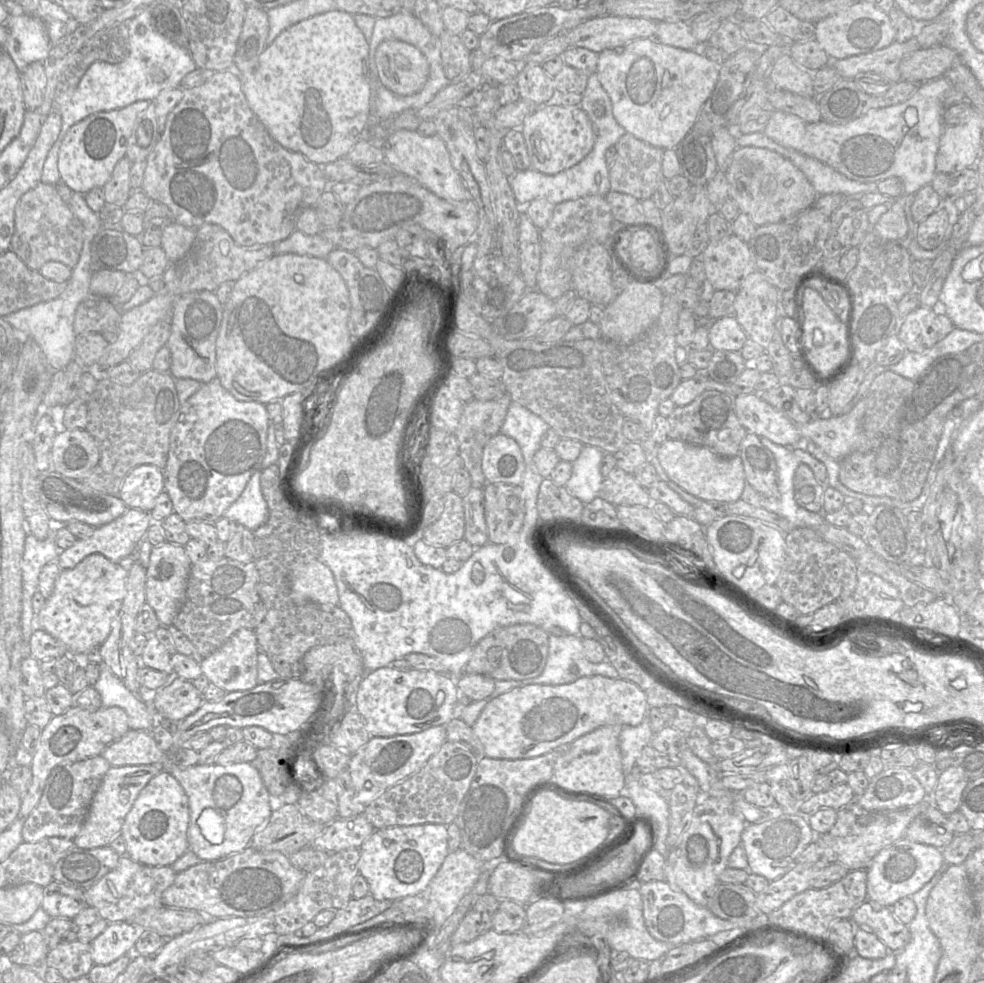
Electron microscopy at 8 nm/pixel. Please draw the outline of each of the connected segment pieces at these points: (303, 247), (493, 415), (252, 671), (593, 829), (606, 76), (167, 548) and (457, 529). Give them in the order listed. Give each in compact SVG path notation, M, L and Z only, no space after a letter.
M297 229L288 238L273 246L274 255L294 253L318 258L326 258L335 249L334 244L321 234L307 235Z
M506 392L498 399L481 401L473 398L463 405L454 434L458 440L458 455L462 458L463 467L471 477L472 487L484 487L486 484L486 478L481 466L483 449L489 439L500 432L511 401L509 394Z
M242 628L219 649L204 658L200 667L208 680L226 693L250 690L258 684L258 652L258 641L254 630Z
M552 791L540 792L513 838L513 849L519 855L537 858L547 864L576 863L603 846L608 835L610 815L599 805L566 800Z
M643 38L637 39L627 43L626 45L613 49L606 49L599 53L598 64L596 73L598 75L599 81L604 88L604 90L609 95L613 115L617 122L626 130L627 133L632 134L636 138L663 150L676 148L680 142L686 137L686 135L692 130L700 110L711 96L719 77L719 65L710 60L702 51L700 50L685 50L682 48L677 48L669 45L660 43L654 38Z
M165 541L152 548L146 570L146 602L153 608L160 626L173 625L186 598L186 589L192 563L184 546Z
M454 491L444 495L444 510L439 519L423 529L423 540L447 548L464 538L465 521L462 497Z

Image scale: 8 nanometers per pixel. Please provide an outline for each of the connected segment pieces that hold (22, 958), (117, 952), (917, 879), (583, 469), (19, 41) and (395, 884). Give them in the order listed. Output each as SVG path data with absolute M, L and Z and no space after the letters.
M30 931L20 935L15 948L7 954L19 966L43 965L49 952L42 931Z
M109 923L106 929L90 943L93 963L96 965L112 963L119 957L133 952L137 940L137 932L132 923Z
M905 837L882 849L870 862L867 872L867 901L874 906L892 907L899 899L910 897L927 884L943 866L941 848L913 842Z
M583 445L579 456L572 462L571 477L564 487L584 504L598 496L604 479L600 471L604 454L605 452L599 447Z
M11 14L4 24L8 38L3 48L8 52L19 72L33 62L43 62L52 48L45 23L27 14Z
M426 823L374 830L359 850L359 873L367 880L369 894L376 900L414 896L427 887L449 854L447 826Z

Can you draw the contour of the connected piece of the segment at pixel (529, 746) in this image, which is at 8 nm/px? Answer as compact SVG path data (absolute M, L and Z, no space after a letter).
M601 675L581 677L562 685L532 684L511 689L490 701L472 725L483 746L483 755L493 759L526 759L569 746L579 737L605 725L639 725L649 711L645 691L635 683Z

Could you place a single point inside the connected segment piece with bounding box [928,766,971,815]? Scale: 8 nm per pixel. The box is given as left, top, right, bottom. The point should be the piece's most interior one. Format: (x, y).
(946, 796)

